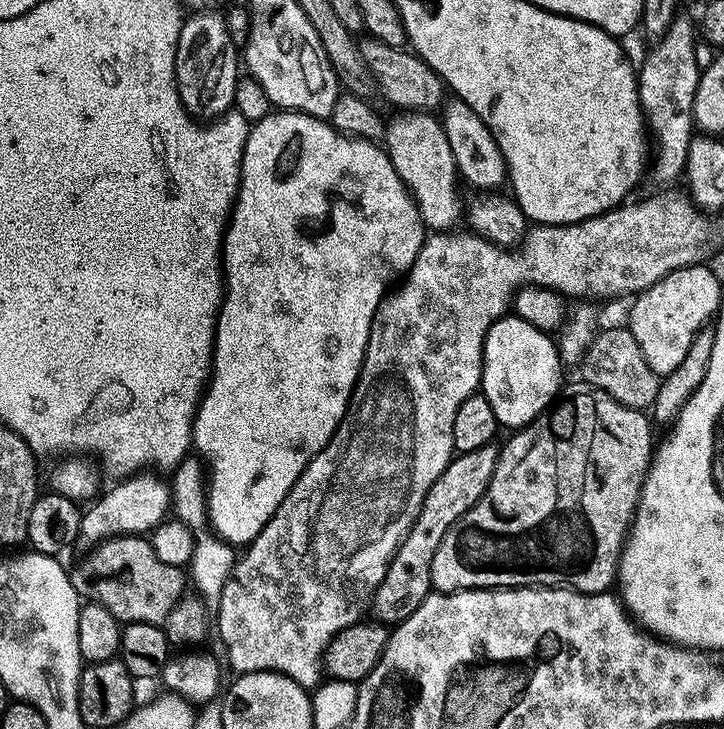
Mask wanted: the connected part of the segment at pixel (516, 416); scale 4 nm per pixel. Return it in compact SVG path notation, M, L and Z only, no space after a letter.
M505 314L492 323L491 330L484 336L484 365L479 391L486 398L486 402L490 402L497 425L504 427L505 424L506 427L512 428L511 430L519 430L548 411L553 401L561 395L562 381L565 379L563 370L565 371L560 353L557 352L553 337L549 333L538 331L521 316Z

